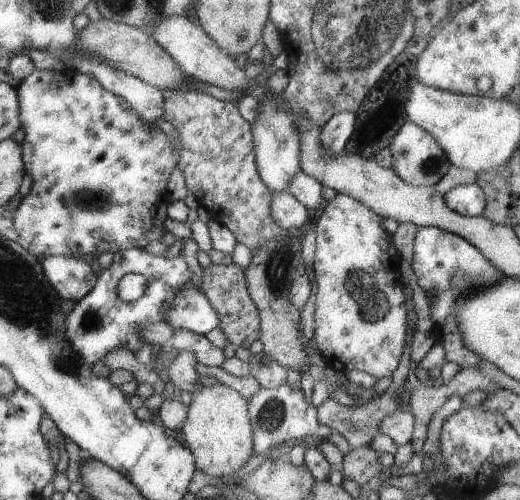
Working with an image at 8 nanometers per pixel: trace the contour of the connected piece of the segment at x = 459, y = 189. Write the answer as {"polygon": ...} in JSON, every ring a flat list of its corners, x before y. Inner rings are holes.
{"polygon":[[476,183,457,185,443,196,446,205,456,213,466,216,482,216,484,213,487,199]]}

